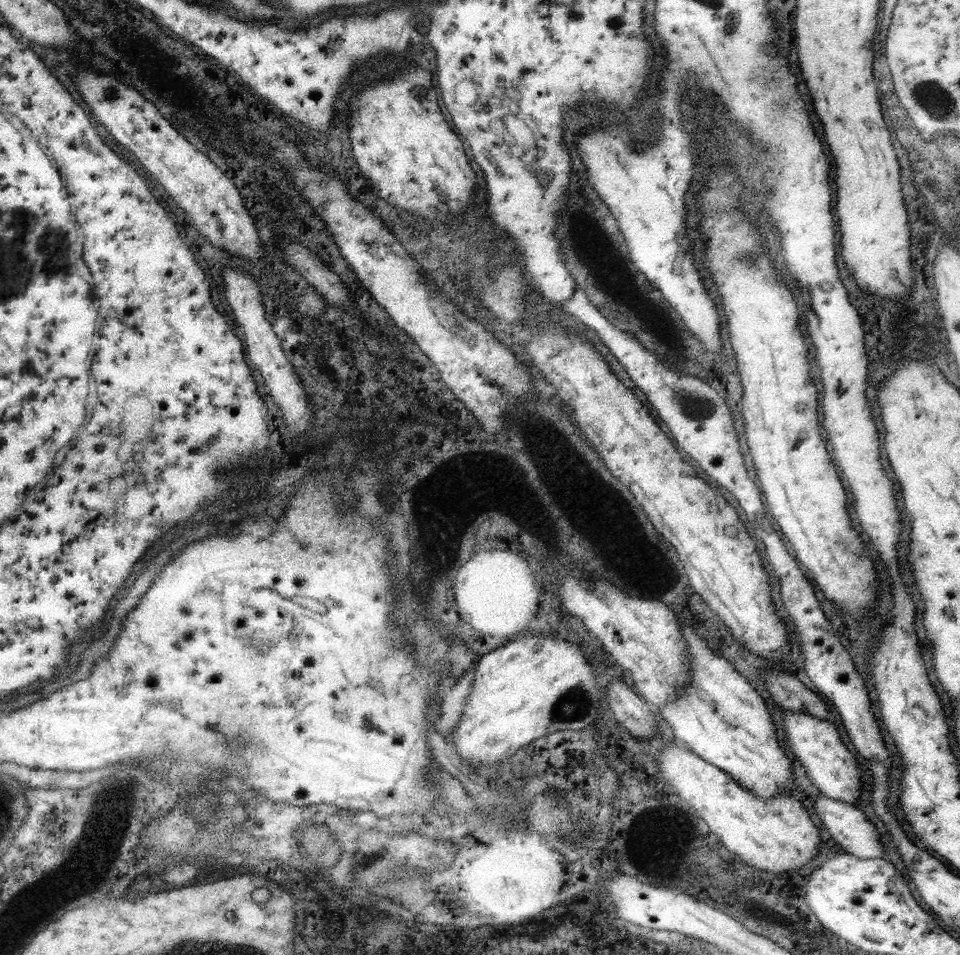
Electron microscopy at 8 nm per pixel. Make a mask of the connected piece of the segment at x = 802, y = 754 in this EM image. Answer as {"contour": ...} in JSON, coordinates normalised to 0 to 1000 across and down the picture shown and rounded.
{"contour":[[[818,742],[814,743],[814,758],[817,785],[832,798],[841,816],[851,827],[863,837],[891,842],[891,834],[895,834],[897,829],[897,804],[893,802],[893,794],[878,781],[870,764],[870,758],[841,747],[828,747]]]}

